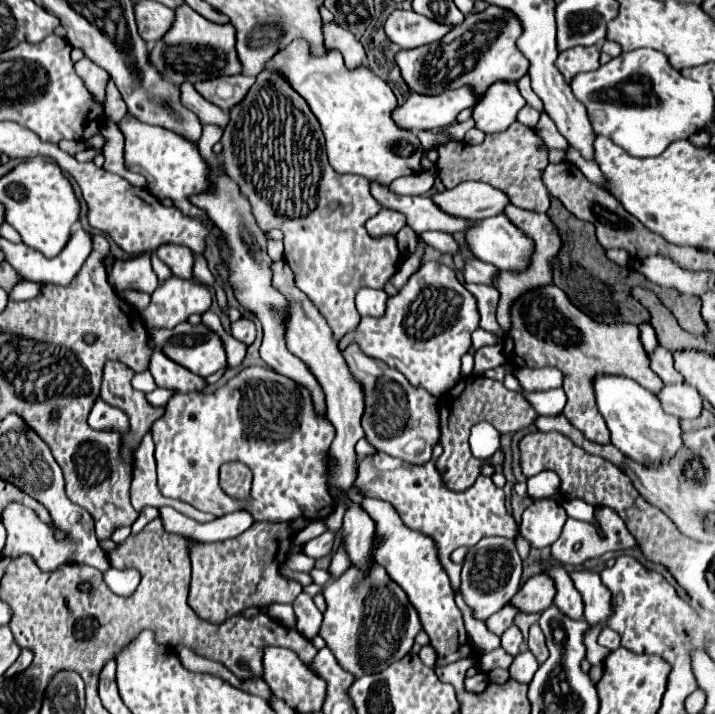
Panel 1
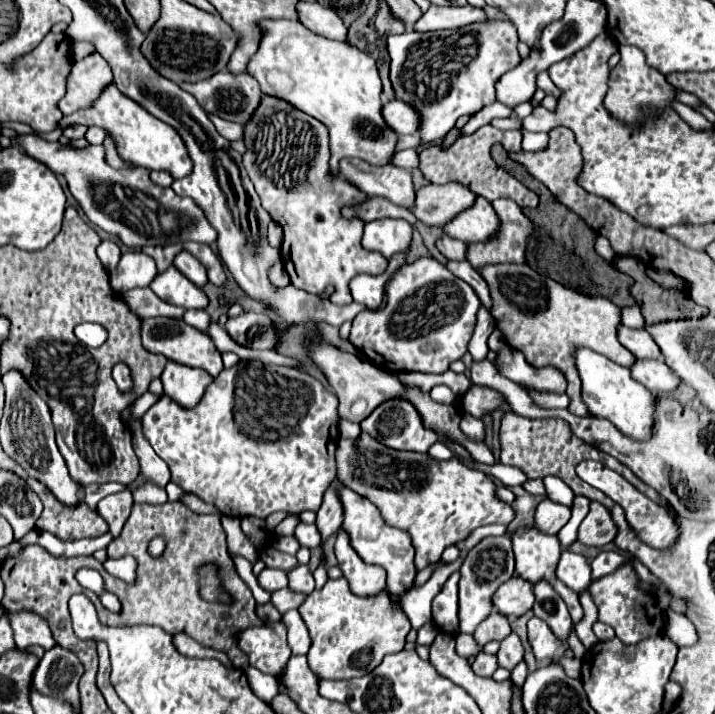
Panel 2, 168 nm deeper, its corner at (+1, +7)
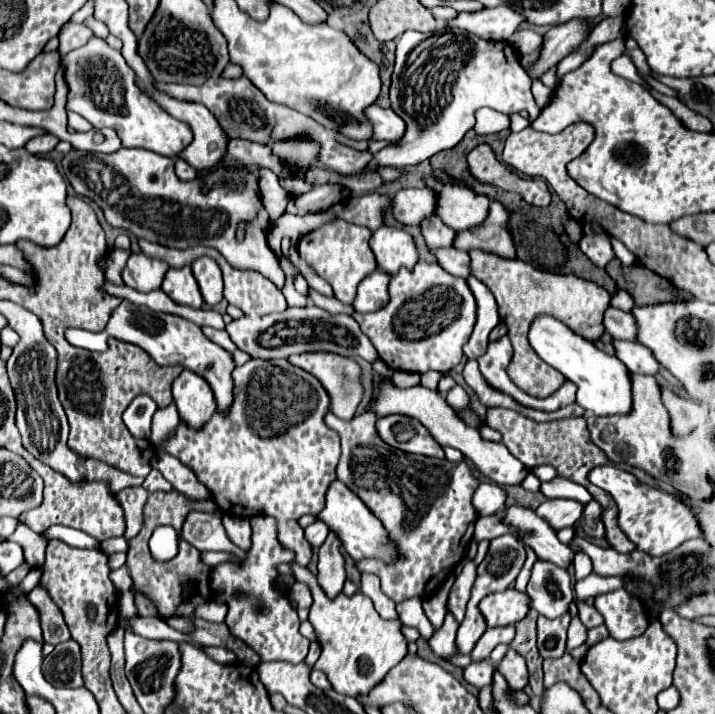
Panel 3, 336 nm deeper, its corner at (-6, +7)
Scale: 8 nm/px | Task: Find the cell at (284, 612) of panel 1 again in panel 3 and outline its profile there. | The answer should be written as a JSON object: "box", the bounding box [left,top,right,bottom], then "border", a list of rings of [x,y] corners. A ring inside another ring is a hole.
{"box":[224,515,250,551],"border":[[[224,515],[224,527],[234,545],[238,545],[242,551],[250,549],[250,519],[248,517],[234,517],[234,515]]]}

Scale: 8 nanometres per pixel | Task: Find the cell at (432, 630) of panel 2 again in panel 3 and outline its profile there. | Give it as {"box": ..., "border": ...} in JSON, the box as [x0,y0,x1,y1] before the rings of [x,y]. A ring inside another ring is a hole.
{"box":[422,575,454,629],"border":[[[450,575],[450,579],[446,583],[440,585],[438,591],[434,591],[428,599],[424,599],[422,607],[424,607],[424,613],[426,617],[430,619],[430,623],[434,625],[434,629],[438,629],[444,621],[444,615],[446,615],[446,601],[448,601],[448,591],[452,587],[452,581],[454,577]]]}

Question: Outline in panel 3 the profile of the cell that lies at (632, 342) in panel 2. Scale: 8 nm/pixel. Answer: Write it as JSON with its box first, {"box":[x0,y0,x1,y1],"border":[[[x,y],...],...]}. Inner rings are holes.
{"box":[604,307,636,341],"border":[[[608,307],[604,313],[604,329],[614,337],[614,339],[628,339],[636,341],[636,321],[630,313]]]}

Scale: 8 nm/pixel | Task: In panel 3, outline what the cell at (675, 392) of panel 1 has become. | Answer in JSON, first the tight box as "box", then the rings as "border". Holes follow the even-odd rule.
{"box":[612,341,660,375],"border":[[[612,341],[612,347],[616,349],[616,357],[628,367],[628,371],[644,375],[656,375],[660,371],[660,365],[644,345],[634,341]]]}

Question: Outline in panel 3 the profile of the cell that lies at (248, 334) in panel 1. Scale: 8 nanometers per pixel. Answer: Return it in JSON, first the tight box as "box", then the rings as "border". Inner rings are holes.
{"box":[226,305,380,363],"border":[[[316,305],[304,309],[288,307],[284,313],[270,313],[264,317],[240,317],[226,325],[226,331],[236,347],[254,359],[286,359],[290,355],[308,351],[330,351],[346,357],[358,355],[370,363],[380,359],[376,347],[368,341],[350,315],[332,315]]]}

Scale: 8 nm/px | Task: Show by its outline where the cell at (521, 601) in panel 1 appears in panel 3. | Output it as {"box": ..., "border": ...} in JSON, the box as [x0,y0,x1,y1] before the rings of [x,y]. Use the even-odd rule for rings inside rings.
{"box":[480,589,530,627],"border":[[[506,589],[500,593],[492,593],[480,601],[480,613],[488,627],[506,627],[514,625],[528,613],[530,599],[526,593],[516,589]]]}

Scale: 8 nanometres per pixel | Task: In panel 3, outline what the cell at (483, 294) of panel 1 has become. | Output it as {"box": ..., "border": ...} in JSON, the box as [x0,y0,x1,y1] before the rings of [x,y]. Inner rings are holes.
{"box":[430,247,470,277],"border":[[[452,247],[452,249],[430,249],[430,253],[436,257],[438,265],[456,277],[468,277],[470,275],[470,257],[468,253]]]}

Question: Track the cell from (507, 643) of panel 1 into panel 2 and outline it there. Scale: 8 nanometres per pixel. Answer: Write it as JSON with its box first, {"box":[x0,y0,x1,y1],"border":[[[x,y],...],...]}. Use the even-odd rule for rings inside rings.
{"box":[497,633,523,669],"border":[[[511,633],[501,641],[497,659],[499,659],[499,667],[507,667],[507,669],[513,669],[523,659],[523,645],[515,633]]]}

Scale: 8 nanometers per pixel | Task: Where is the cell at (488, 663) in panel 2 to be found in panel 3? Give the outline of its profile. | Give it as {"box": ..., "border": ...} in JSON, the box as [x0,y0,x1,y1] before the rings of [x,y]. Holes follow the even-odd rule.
{"box":[462,661,494,689],"border":[[[478,661],[478,663],[470,663],[468,667],[464,667],[462,677],[468,685],[482,689],[492,683],[492,673],[494,673],[494,665],[490,661]]]}

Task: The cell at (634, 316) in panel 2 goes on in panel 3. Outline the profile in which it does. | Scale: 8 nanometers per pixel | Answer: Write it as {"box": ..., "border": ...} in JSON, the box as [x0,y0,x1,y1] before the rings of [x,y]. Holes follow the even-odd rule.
{"box":[610,291,634,311],"border":[[[616,291],[610,299],[610,305],[612,307],[618,307],[622,311],[632,311],[632,305],[634,305],[634,299],[626,293],[626,291]]]}

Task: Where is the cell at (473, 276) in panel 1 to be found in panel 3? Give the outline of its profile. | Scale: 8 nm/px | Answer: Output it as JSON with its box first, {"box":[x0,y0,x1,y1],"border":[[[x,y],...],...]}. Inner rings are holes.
{"box":[420,215,454,249],"border":[[[432,215],[432,217],[426,217],[422,223],[420,223],[420,229],[422,229],[422,235],[426,239],[426,245],[436,249],[436,247],[450,247],[452,241],[454,241],[454,231],[448,229],[448,225],[444,225],[440,221],[440,217]]]}

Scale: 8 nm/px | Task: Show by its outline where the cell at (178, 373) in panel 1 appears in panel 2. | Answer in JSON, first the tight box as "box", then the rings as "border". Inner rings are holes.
{"box":[161,361,213,407],"border":[[[167,361],[161,373],[161,381],[163,381],[165,395],[175,399],[181,407],[195,407],[203,397],[207,385],[213,381],[213,377],[209,377],[209,373],[201,369]]]}

